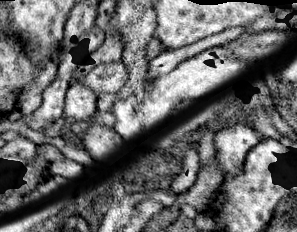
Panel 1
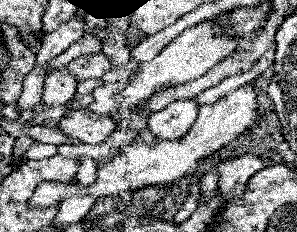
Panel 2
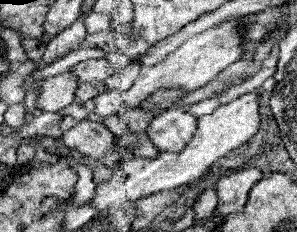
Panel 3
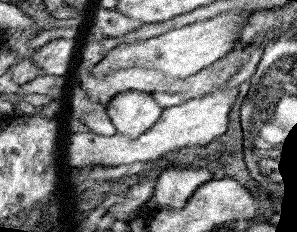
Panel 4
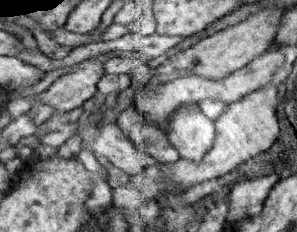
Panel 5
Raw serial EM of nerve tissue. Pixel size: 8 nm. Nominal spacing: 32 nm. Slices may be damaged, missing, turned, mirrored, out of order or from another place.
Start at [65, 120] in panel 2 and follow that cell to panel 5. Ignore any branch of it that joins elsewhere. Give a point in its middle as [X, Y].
[109, 143]

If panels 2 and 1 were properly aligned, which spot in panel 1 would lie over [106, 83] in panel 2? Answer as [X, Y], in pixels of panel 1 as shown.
[125, 96]

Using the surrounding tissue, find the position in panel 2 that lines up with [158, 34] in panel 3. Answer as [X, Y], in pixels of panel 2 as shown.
[157, 25]

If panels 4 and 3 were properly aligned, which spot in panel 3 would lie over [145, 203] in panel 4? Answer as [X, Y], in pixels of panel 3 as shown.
[211, 219]

